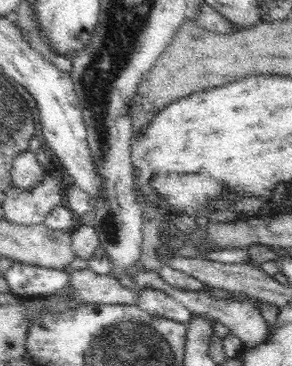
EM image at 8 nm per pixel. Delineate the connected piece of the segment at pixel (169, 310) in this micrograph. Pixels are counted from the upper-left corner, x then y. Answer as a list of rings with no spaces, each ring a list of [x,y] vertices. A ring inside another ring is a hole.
[[[141,288],[136,305],[148,314],[175,320],[187,324],[192,313],[176,299],[164,291],[153,288]]]

